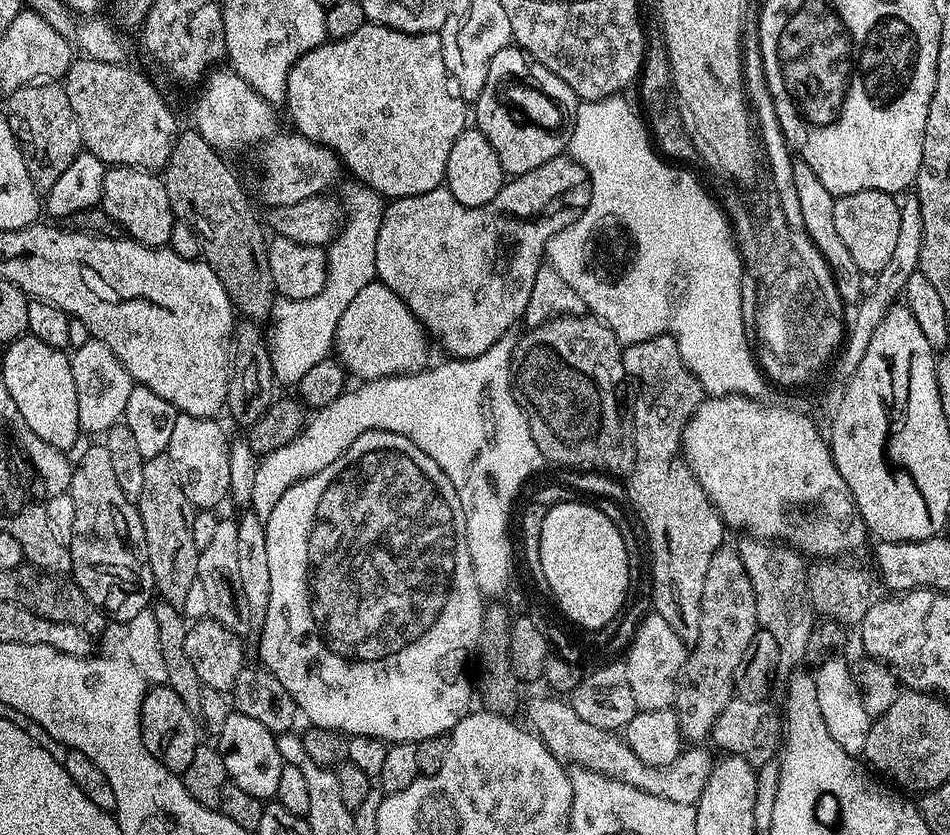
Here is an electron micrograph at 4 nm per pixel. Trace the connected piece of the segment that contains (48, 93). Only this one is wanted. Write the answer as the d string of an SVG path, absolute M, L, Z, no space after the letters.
M63 83L27 84L14 90L6 104L8 125L22 150L22 158L26 158L26 170L30 170L34 186L37 190L52 188L82 150L78 118L74 118L74 110L70 110L70 98L66 98Z

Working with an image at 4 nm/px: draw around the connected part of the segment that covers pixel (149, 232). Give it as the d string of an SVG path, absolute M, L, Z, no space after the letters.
M112 166L105 171L100 204L104 213L120 225L127 239L135 240L148 248L163 248L167 245L176 215L172 213L170 198L166 198L166 186L159 175L139 168Z

